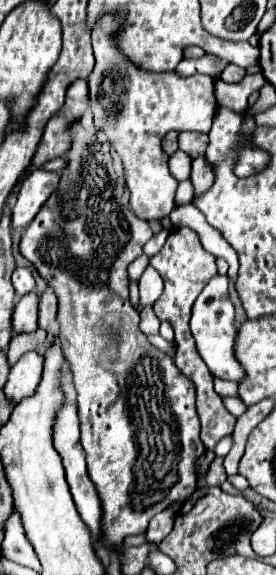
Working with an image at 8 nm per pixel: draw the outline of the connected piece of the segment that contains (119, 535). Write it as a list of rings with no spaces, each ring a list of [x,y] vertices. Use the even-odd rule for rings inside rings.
[[[80,122],[72,124],[72,136],[74,136],[74,144],[72,150],[68,154],[68,166],[62,172],[62,180],[58,190],[50,196],[50,200],[44,204],[44,208],[40,208],[40,212],[36,214],[36,218],[32,220],[32,224],[28,224],[28,228],[22,232],[22,240],[20,240],[20,254],[30,260],[36,270],[40,272],[40,276],[48,282],[48,286],[54,288],[56,296],[58,296],[58,320],[60,320],[60,332],[58,332],[58,340],[62,344],[64,356],[70,362],[72,374],[74,374],[74,388],[78,392],[78,418],[80,418],[80,442],[86,450],[86,462],[88,462],[88,474],[96,486],[96,490],[100,492],[100,500],[102,500],[102,538],[96,542],[96,548],[100,548],[102,544],[106,548],[118,546],[122,548],[122,540],[130,534],[144,534],[148,528],[148,522],[154,514],[166,510],[172,502],[184,502],[188,496],[192,496],[192,492],[196,490],[196,460],[206,452],[204,444],[200,442],[200,420],[196,414],[196,386],[192,384],[192,380],[188,380],[188,376],[180,374],[174,358],[160,354],[148,340],[146,336],[140,332],[138,322],[138,310],[130,304],[128,298],[128,274],[126,268],[132,260],[136,260],[142,254],[142,246],[154,236],[154,232],[150,230],[148,222],[136,218],[126,206],[124,206],[124,190],[112,190],[110,188],[110,178],[108,178],[108,170],[98,164],[98,144],[96,144],[96,132],[86,132],[82,128]]]

